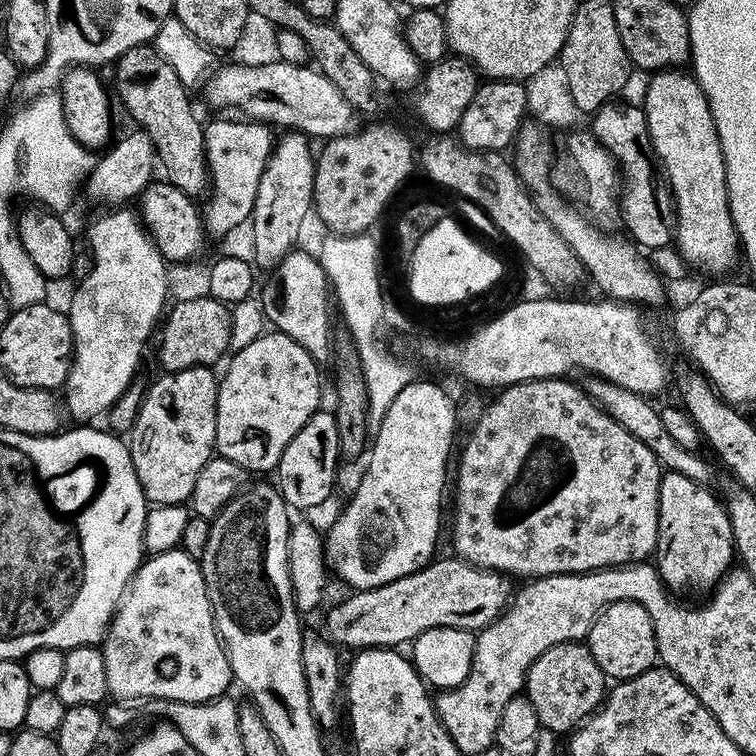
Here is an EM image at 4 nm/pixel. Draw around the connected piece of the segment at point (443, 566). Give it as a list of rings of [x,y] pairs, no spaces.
[[[459,558],[451,559],[433,559],[394,582],[386,582],[386,586],[362,588],[348,594],[352,596],[328,612],[323,629],[327,639],[341,649],[396,648],[416,640],[418,634],[426,630],[464,628],[475,634],[493,624],[514,595],[513,581],[488,568],[476,568]]]

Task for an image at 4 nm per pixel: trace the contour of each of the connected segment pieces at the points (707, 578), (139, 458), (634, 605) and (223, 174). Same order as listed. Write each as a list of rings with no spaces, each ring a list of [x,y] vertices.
[[[665,471],[660,477],[658,542],[654,563],[662,582],[673,593],[711,593],[728,575],[736,560],[728,509],[718,499],[717,493],[715,496],[710,489],[677,472]]]
[[[194,366],[190,370],[164,372],[152,385],[147,385],[138,414],[127,433],[126,443],[134,462],[134,474],[138,474],[138,482],[149,505],[184,504],[191,501],[194,482],[198,482],[202,466],[206,466],[206,462],[214,455],[218,376],[212,371],[208,366]]]
[[[615,600],[613,604],[607,604],[588,631],[586,643],[594,662],[612,682],[634,678],[653,668],[658,660],[654,622],[638,602]]]
[[[251,118],[236,119],[240,120],[212,120],[204,124],[210,195],[207,197],[208,205],[203,205],[202,215],[204,230],[209,237],[224,236],[251,217],[262,170],[272,157],[273,129]]]

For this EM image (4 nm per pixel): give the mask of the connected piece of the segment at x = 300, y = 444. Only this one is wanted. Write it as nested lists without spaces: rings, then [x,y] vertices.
[[[335,411],[315,412],[310,422],[306,422],[306,426],[302,426],[302,430],[290,438],[286,450],[282,450],[282,458],[274,473],[275,487],[289,509],[320,508],[331,498],[336,488],[336,471],[340,463],[342,457]]]

